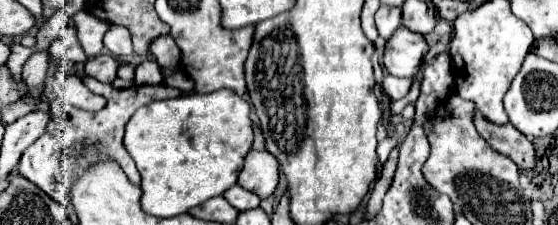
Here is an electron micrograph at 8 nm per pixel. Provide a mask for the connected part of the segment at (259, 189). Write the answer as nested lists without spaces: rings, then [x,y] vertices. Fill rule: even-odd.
[[[249,151],[239,173],[239,185],[257,193],[261,199],[269,197],[279,181],[279,163],[267,151]]]

